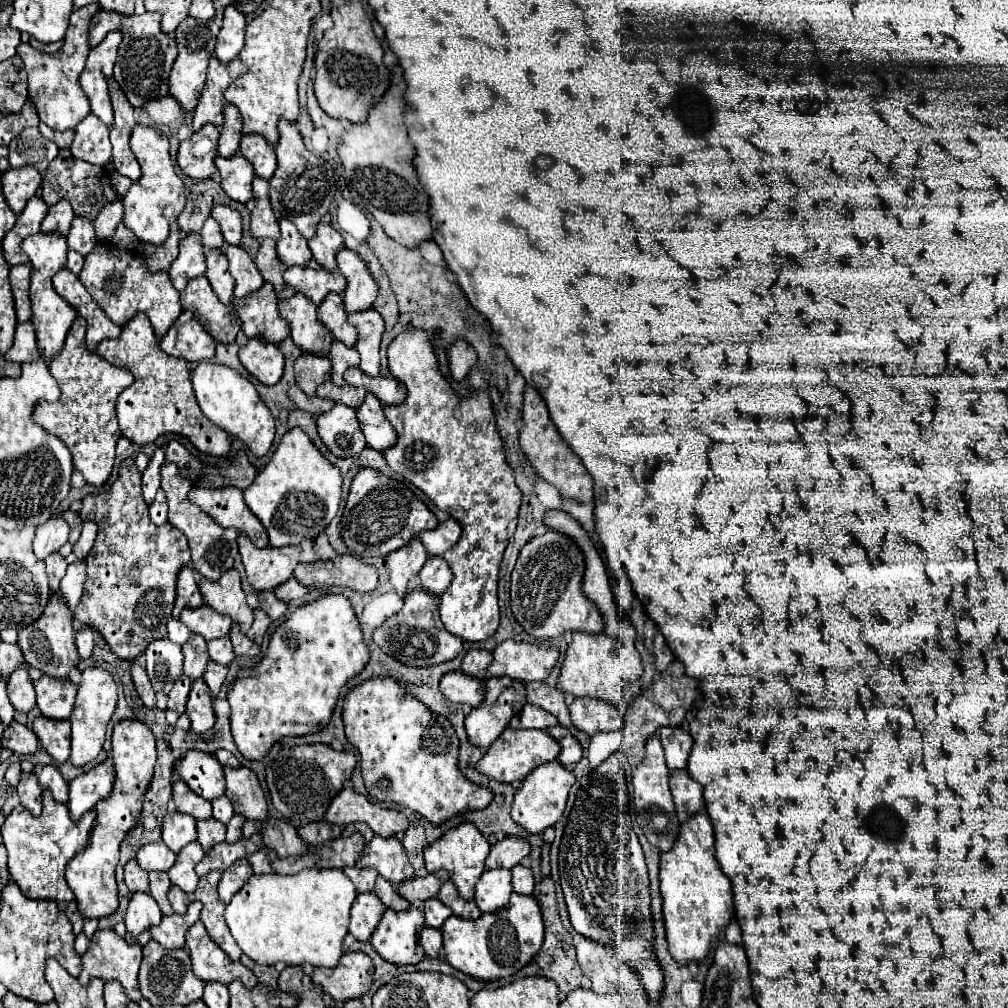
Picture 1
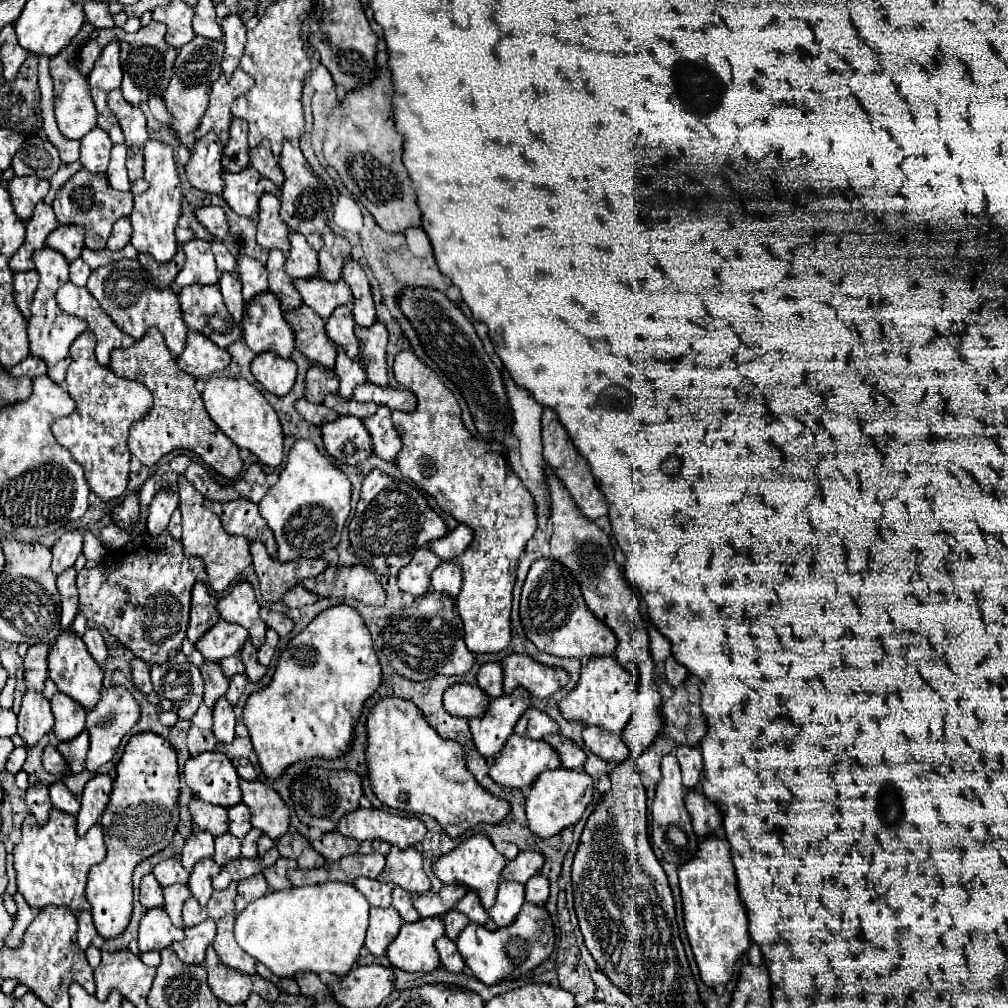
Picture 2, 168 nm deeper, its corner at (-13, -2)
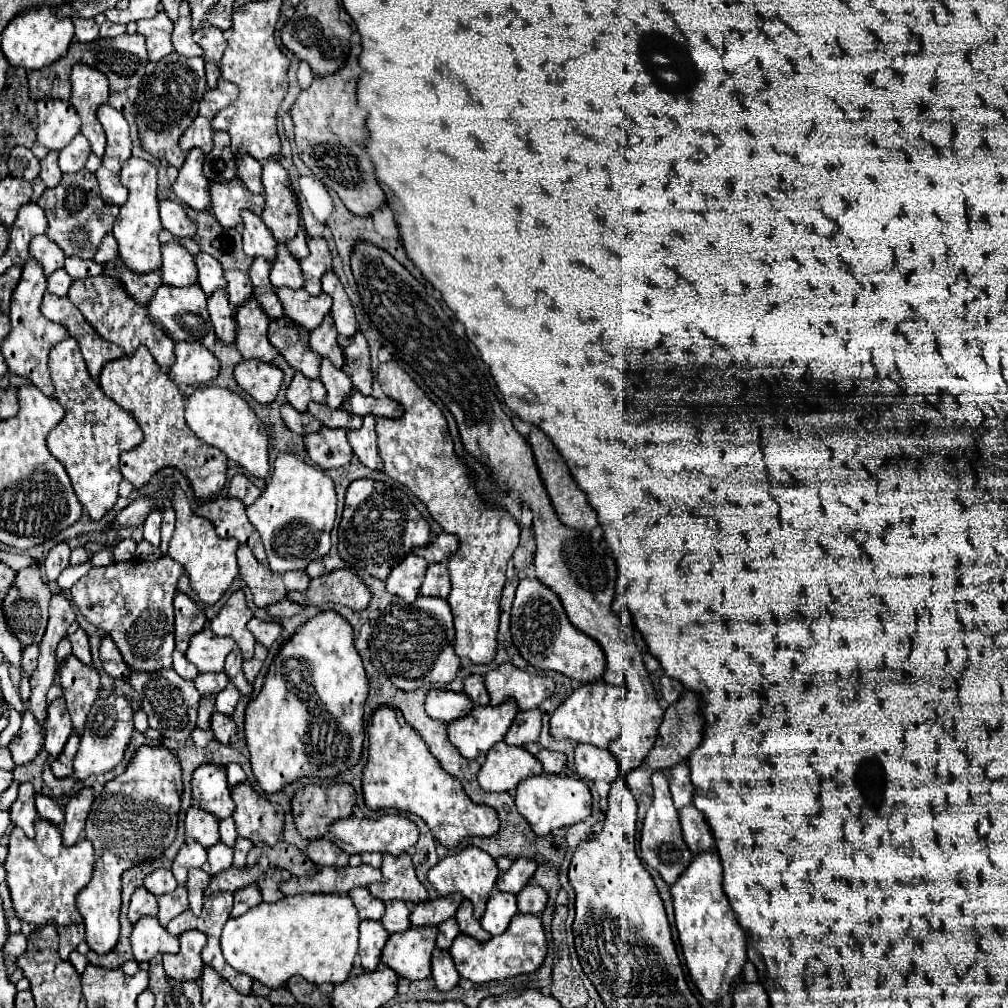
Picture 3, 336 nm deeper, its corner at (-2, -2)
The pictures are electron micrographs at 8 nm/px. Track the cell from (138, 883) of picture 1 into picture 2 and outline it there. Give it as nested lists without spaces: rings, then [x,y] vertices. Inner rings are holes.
[[[144,875],[142,885],[140,885],[140,903],[144,909],[154,909],[154,907],[164,907],[164,897],[162,897],[162,885],[156,881],[154,875]]]

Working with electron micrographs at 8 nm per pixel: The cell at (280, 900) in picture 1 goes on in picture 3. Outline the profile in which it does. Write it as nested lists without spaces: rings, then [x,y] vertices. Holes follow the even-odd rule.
[[[301,893],[293,897],[285,897],[277,903],[259,903],[241,917],[227,919],[221,933],[221,949],[227,963],[251,975],[255,981],[275,989],[283,987],[289,977],[301,975],[309,983],[341,983],[347,979],[353,969],[353,957],[357,953],[357,937],[359,937],[359,915],[353,901],[347,895],[337,893]]]

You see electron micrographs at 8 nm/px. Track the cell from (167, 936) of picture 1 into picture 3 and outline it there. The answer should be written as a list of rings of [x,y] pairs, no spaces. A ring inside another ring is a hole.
[[[185,931],[179,935],[181,949],[179,953],[163,955],[163,967],[169,977],[173,979],[199,979],[203,971],[203,961],[201,961],[201,951],[207,943],[205,933],[201,931]]]

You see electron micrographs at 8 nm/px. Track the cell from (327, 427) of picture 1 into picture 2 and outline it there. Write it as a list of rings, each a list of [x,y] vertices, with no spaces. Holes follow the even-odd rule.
[[[338,417],[326,423],[322,429],[324,449],[338,461],[348,465],[360,465],[372,455],[372,437],[364,423],[356,417]]]

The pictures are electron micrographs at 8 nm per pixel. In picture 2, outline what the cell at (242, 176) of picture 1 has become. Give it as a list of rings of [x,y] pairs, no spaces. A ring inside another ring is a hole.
[[[246,167],[240,173],[224,173],[224,193],[222,197],[230,205],[230,209],[242,217],[254,219],[258,213],[258,201],[264,193],[272,193],[280,197],[280,189],[272,185],[272,181],[260,177],[256,169]]]

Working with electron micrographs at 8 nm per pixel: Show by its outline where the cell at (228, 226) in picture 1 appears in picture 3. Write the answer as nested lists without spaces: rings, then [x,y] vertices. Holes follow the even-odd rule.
[[[163,199],[159,201],[159,211],[161,211],[161,223],[163,223],[163,231],[159,233],[159,241],[161,243],[167,243],[167,241],[173,241],[177,239],[181,245],[185,245],[193,255],[199,253],[199,247],[193,239],[189,237],[195,237],[197,233],[197,223],[191,221],[185,213],[185,209],[175,203],[175,201],[169,201],[169,199]],[[169,231],[171,233],[169,233]],[[177,235],[177,237],[175,237]]]

